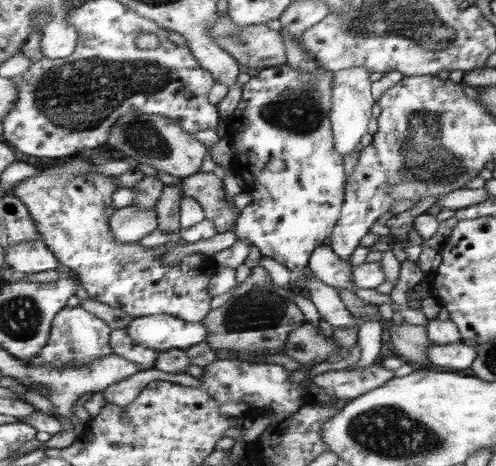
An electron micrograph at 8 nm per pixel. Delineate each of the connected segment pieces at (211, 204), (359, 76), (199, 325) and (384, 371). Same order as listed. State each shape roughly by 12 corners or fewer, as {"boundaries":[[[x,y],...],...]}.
{"boundaries":[[[196,172],[182,193],[200,204],[216,232],[234,225],[221,173]],[[334,72],[335,149],[352,156],[372,118],[371,72]],[[169,314],[134,317],[136,344],[157,351],[207,340],[202,322]],[[381,362],[327,371],[314,382],[338,400],[386,384],[395,372]]]}

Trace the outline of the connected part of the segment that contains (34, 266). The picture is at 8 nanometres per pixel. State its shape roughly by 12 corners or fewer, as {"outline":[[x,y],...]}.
{"outline":[[42,239],[8,247],[6,267],[26,275],[56,270]]}

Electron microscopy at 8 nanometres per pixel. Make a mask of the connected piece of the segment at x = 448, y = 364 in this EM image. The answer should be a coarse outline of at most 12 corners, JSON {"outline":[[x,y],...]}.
{"outline":[[463,341],[430,343],[426,354],[434,368],[471,368],[476,349]]}

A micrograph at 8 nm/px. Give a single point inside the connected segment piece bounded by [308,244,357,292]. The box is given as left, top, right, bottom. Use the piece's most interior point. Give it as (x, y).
(326, 265)

